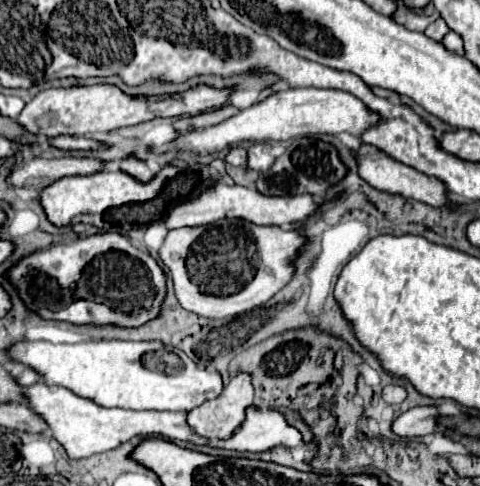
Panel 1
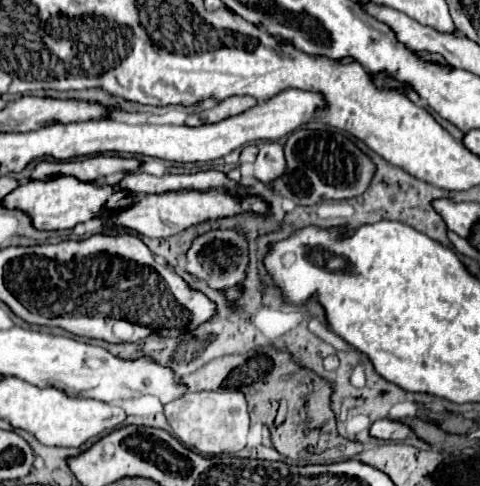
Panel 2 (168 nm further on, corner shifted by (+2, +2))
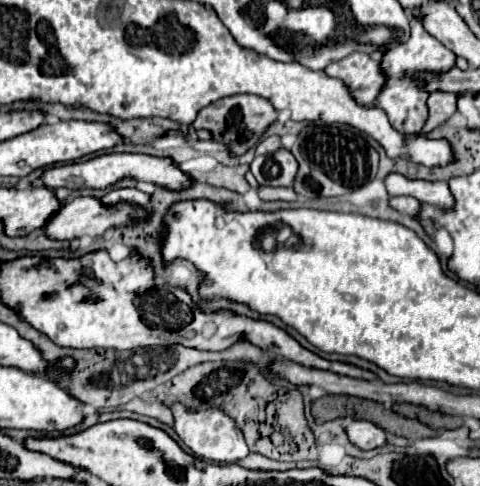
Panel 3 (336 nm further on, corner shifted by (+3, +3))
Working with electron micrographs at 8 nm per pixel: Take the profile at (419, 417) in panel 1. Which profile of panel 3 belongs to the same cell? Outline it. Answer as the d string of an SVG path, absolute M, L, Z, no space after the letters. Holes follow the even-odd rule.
M347 420L345 434L347 434L349 442L361 450L379 448L387 440L385 430L377 428L373 422L367 422L367 420Z

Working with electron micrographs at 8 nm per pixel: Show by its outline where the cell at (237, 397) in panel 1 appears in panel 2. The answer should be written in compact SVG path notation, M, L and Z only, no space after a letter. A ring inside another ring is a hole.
M186 393L164 407L174 437L200 455L222 455L240 451L248 437L248 405L242 393Z

